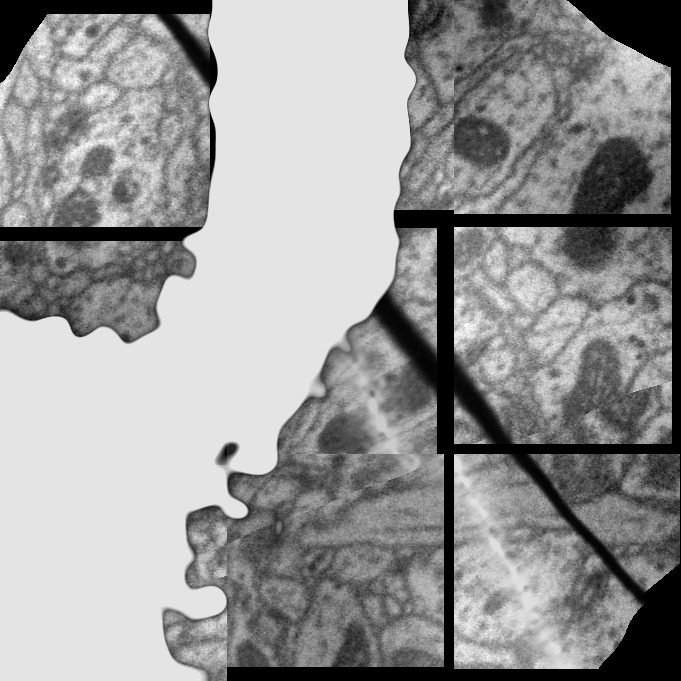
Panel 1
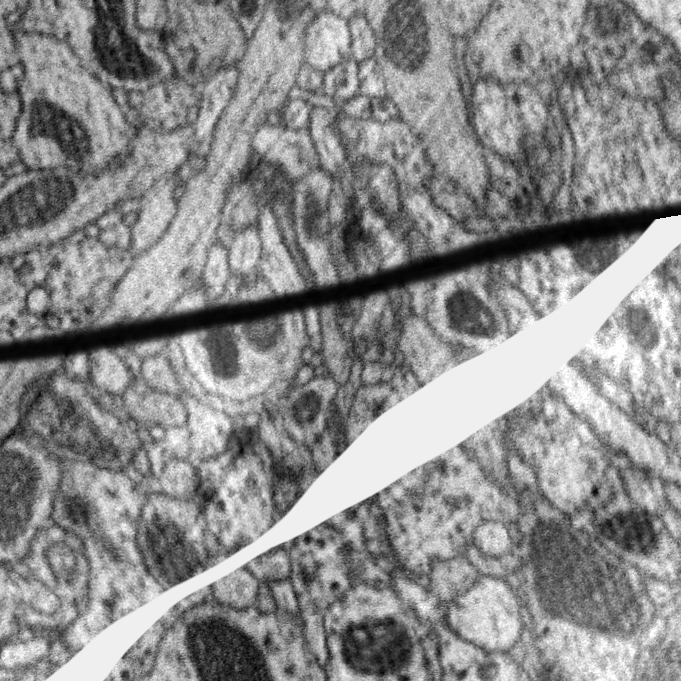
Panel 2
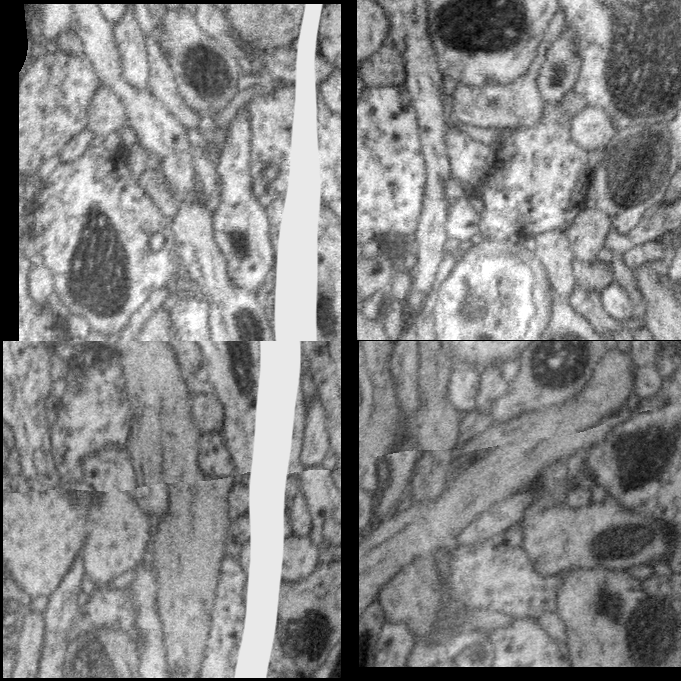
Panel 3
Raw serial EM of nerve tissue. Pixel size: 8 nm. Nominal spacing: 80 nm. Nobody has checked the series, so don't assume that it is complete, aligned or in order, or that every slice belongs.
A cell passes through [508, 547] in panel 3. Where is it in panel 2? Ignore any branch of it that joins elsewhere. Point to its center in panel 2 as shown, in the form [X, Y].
[173, 103]

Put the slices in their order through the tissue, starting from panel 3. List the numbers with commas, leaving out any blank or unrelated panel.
3, 2, 1

